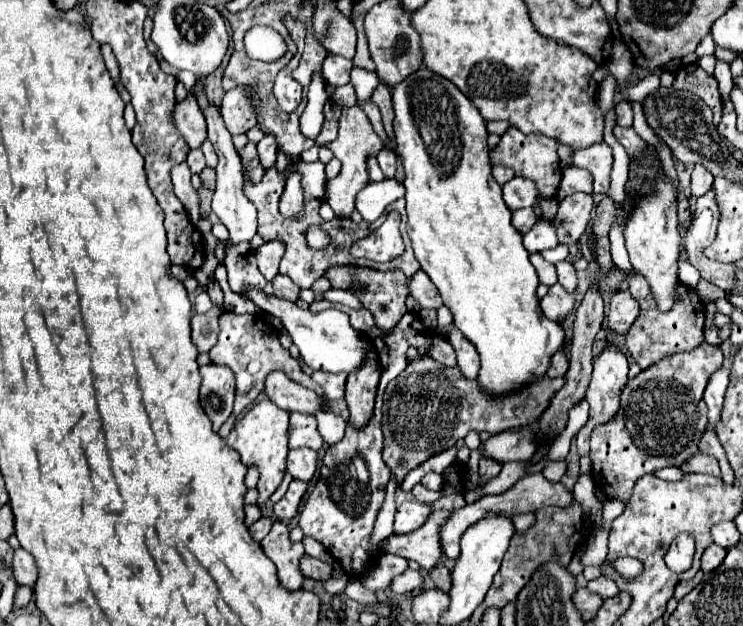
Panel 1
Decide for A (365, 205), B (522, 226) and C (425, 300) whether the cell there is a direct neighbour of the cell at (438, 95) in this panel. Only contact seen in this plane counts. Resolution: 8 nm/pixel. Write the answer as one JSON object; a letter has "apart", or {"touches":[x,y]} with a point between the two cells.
{"A":{"touches":[405,189]},"B":{"touches":[513,225]},"C":{"touches":[433,284]}}

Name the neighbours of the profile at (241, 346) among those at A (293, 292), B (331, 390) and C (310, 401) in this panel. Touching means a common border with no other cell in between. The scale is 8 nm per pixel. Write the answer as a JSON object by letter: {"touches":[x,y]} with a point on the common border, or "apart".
{"A":"apart","B":{"touches":[320,387]},"C":{"touches":[293,381]}}

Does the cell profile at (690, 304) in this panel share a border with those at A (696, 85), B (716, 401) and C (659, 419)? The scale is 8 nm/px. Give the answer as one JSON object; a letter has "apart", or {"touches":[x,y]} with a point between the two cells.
{"A":"apart","B":"apart","C":{"touches":[674,353]}}

